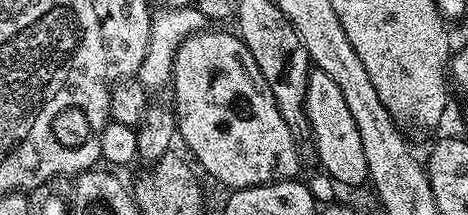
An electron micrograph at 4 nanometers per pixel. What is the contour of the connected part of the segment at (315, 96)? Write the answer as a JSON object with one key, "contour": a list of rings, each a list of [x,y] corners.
{"contour":[[[314,69],[308,77],[306,89],[306,116],[310,122],[310,134],[316,152],[317,162],[322,162],[322,167],[338,183],[343,183],[346,187],[358,187],[361,183],[365,184],[370,178],[368,160],[364,158],[364,148],[360,142],[360,133],[356,130],[356,121],[352,121],[352,113],[344,101],[340,88],[336,81],[328,77],[328,73]]]}

